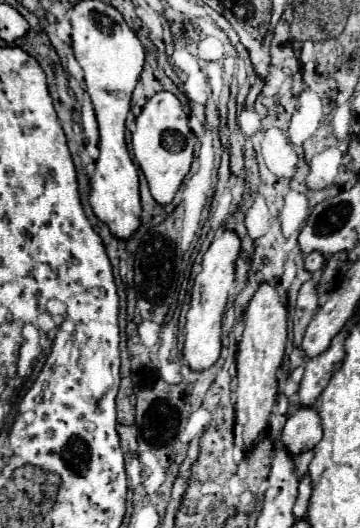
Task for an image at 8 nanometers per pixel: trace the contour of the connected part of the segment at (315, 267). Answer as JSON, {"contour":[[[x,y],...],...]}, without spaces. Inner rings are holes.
{"contour":[[[314,251],[314,253],[306,255],[304,263],[306,263],[306,271],[310,271],[310,273],[316,273],[316,271],[320,271],[320,269],[324,267],[324,263],[326,263],[326,257],[324,257],[320,251]]]}

